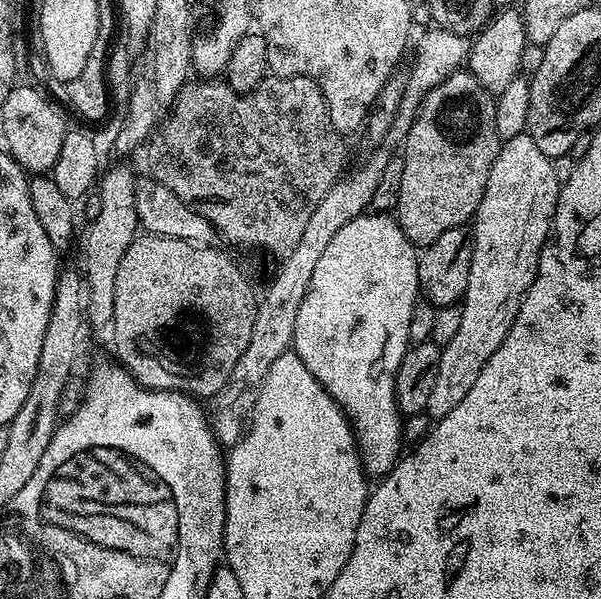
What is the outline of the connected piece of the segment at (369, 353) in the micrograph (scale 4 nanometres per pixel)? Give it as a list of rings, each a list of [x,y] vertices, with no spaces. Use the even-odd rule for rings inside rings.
[[[365,214],[346,222],[346,226],[342,226],[342,230],[338,230],[338,234],[334,234],[330,246],[326,246],[326,251],[322,253],[318,266],[314,266],[314,278],[310,278],[310,290],[306,290],[306,298],[302,298],[302,306],[298,306],[298,316],[294,318],[292,348],[306,366],[306,370],[310,370],[310,374],[314,374],[317,382],[336,399],[337,406],[347,416],[348,423],[352,425],[352,431],[356,433],[356,446],[360,454],[360,463],[363,464],[365,473],[369,477],[383,478],[387,476],[402,455],[400,443],[404,440],[404,432],[400,429],[402,416],[396,406],[396,375],[398,374],[398,366],[410,347],[408,339],[410,334],[410,313],[413,312],[419,296],[418,249],[416,245],[408,241],[406,234],[402,234],[395,215]]]

